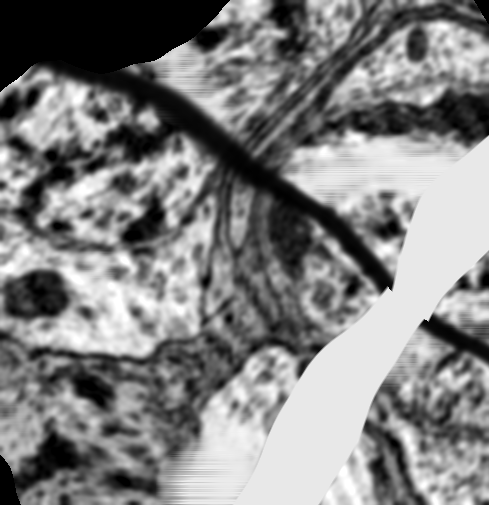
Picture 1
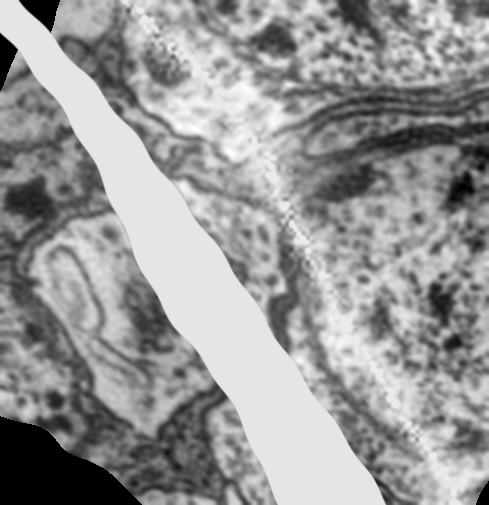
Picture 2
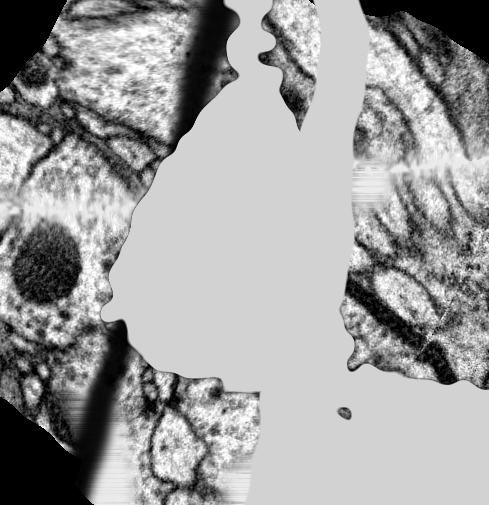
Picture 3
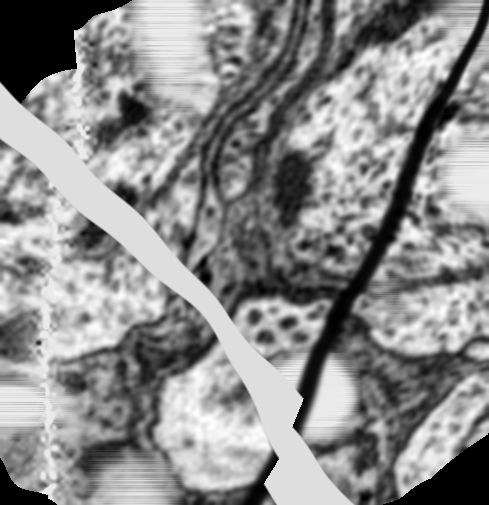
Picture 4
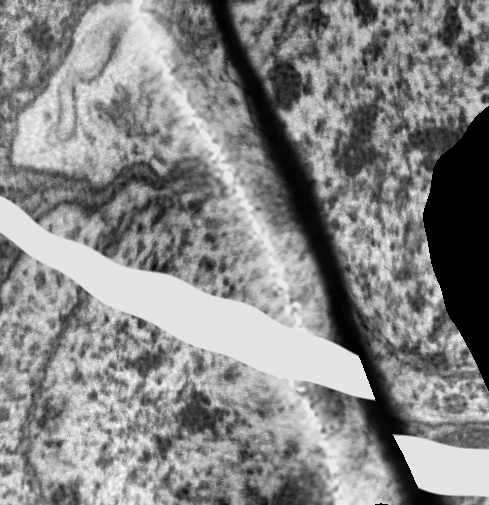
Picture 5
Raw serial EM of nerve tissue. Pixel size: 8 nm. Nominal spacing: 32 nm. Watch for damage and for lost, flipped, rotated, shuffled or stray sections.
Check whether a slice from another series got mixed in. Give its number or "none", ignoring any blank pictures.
3

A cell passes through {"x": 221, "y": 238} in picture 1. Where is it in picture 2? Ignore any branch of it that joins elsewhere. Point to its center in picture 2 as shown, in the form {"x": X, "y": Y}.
{"x": 288, "y": 142}

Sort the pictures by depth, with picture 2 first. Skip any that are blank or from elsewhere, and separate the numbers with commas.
2, 5, 4, 1

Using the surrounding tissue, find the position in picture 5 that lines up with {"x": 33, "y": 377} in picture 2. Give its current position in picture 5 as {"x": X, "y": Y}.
{"x": 2, "y": 51}

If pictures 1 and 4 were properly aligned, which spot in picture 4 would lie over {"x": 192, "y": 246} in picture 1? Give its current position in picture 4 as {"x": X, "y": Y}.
{"x": 169, "y": 208}

